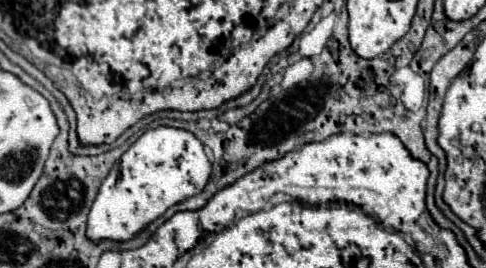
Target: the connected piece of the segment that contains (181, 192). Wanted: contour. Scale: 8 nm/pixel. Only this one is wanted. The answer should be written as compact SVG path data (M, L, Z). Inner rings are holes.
M157 126L147 130L103 180L89 212L87 236L91 240L129 240L167 208L199 194L211 176L211 162L199 138L183 128Z

